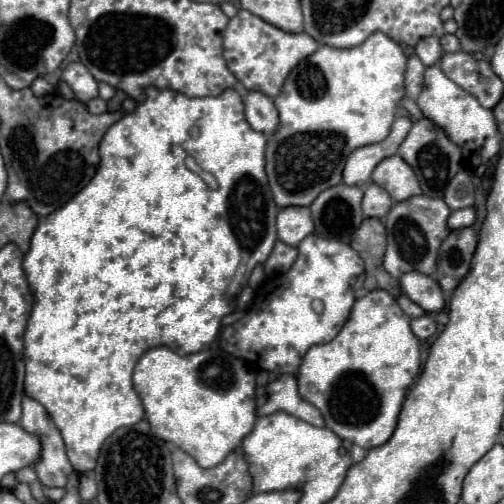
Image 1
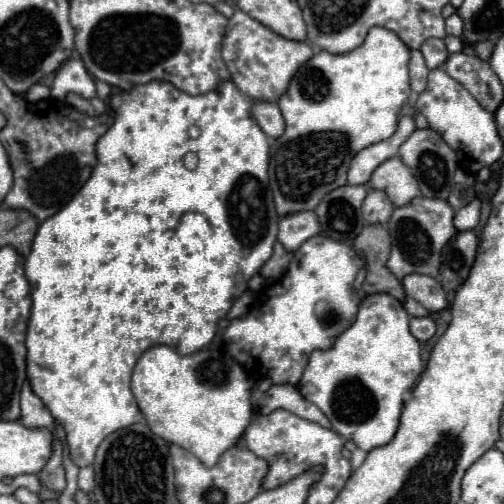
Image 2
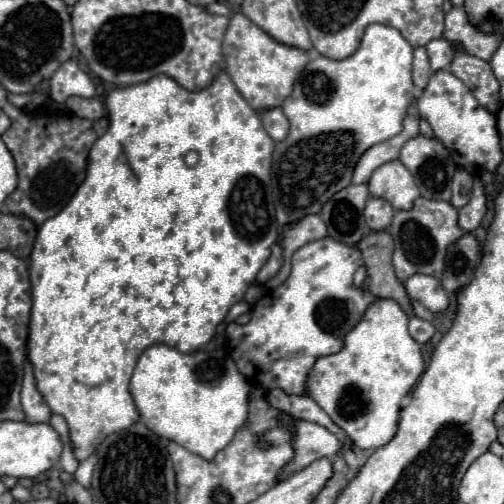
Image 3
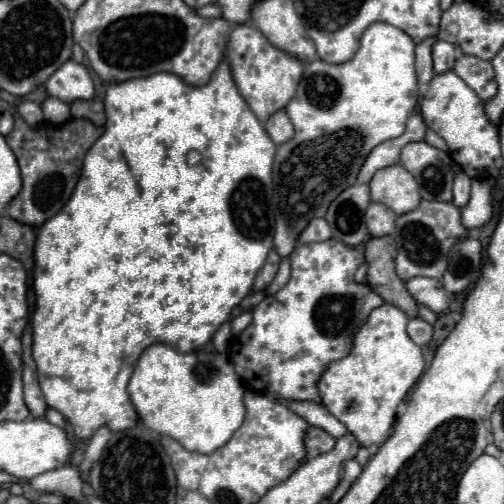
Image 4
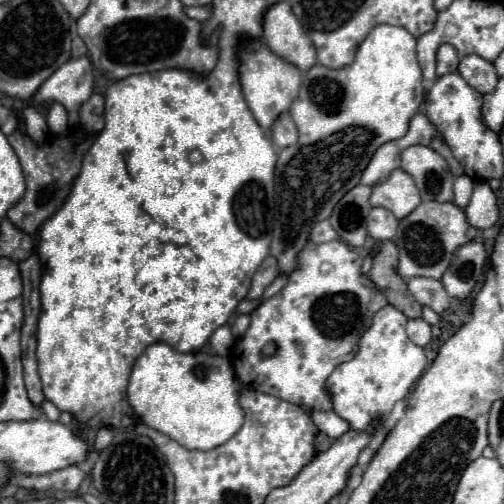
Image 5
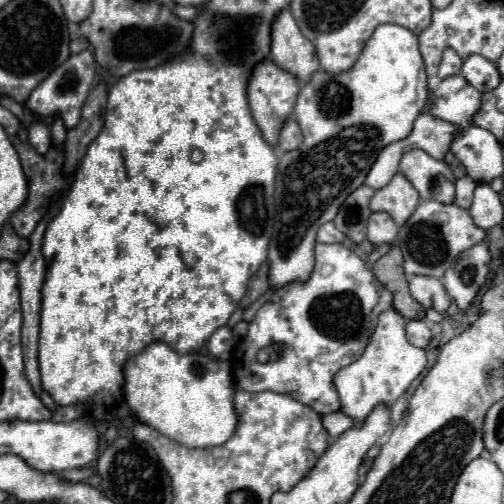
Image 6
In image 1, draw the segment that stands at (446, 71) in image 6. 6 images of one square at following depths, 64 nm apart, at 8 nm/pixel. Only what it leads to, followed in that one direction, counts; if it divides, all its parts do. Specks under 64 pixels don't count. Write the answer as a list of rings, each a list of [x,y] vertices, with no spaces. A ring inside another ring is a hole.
[[[428,36],[428,38],[422,38],[416,46],[416,54],[420,56],[420,60],[426,64],[426,66],[432,66],[440,60],[440,56],[444,54],[442,46],[440,46],[440,38],[436,36]]]

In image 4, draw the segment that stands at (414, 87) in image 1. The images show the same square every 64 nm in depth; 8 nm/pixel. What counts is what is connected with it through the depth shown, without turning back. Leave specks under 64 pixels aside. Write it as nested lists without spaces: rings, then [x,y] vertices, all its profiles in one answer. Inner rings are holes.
[[[430,36],[428,40],[422,40],[416,46],[416,72],[418,72],[420,84],[428,84],[434,76],[434,68],[432,68],[432,46],[434,46],[434,42],[438,42],[438,38]]]

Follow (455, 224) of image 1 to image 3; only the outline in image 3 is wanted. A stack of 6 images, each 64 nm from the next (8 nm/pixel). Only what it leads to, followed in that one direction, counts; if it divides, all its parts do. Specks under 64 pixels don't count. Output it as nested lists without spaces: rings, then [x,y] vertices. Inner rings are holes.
[[[474,178],[474,188],[472,188],[472,198],[470,202],[460,208],[458,214],[458,224],[464,232],[472,232],[484,218],[486,214],[486,194],[484,194],[484,186],[480,182],[480,178]]]

